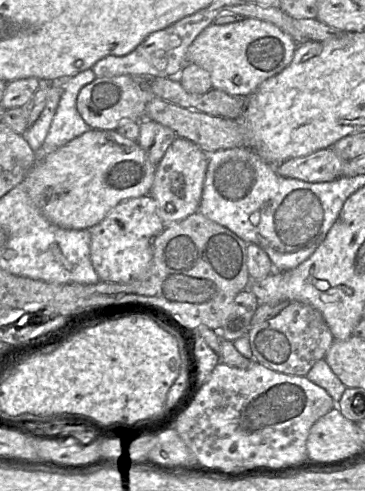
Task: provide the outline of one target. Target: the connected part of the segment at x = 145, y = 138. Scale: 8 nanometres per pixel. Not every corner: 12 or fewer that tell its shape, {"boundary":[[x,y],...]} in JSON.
{"boundary":[[141,121],[138,144],[157,166],[176,139],[169,127]]}

